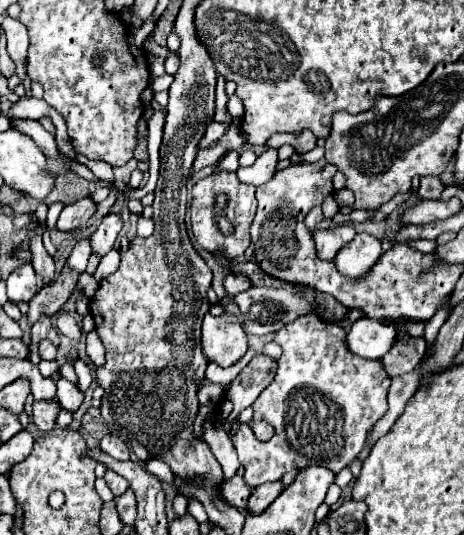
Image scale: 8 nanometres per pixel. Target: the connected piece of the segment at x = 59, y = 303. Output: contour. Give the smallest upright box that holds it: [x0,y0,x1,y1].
[26,266,78,326]

